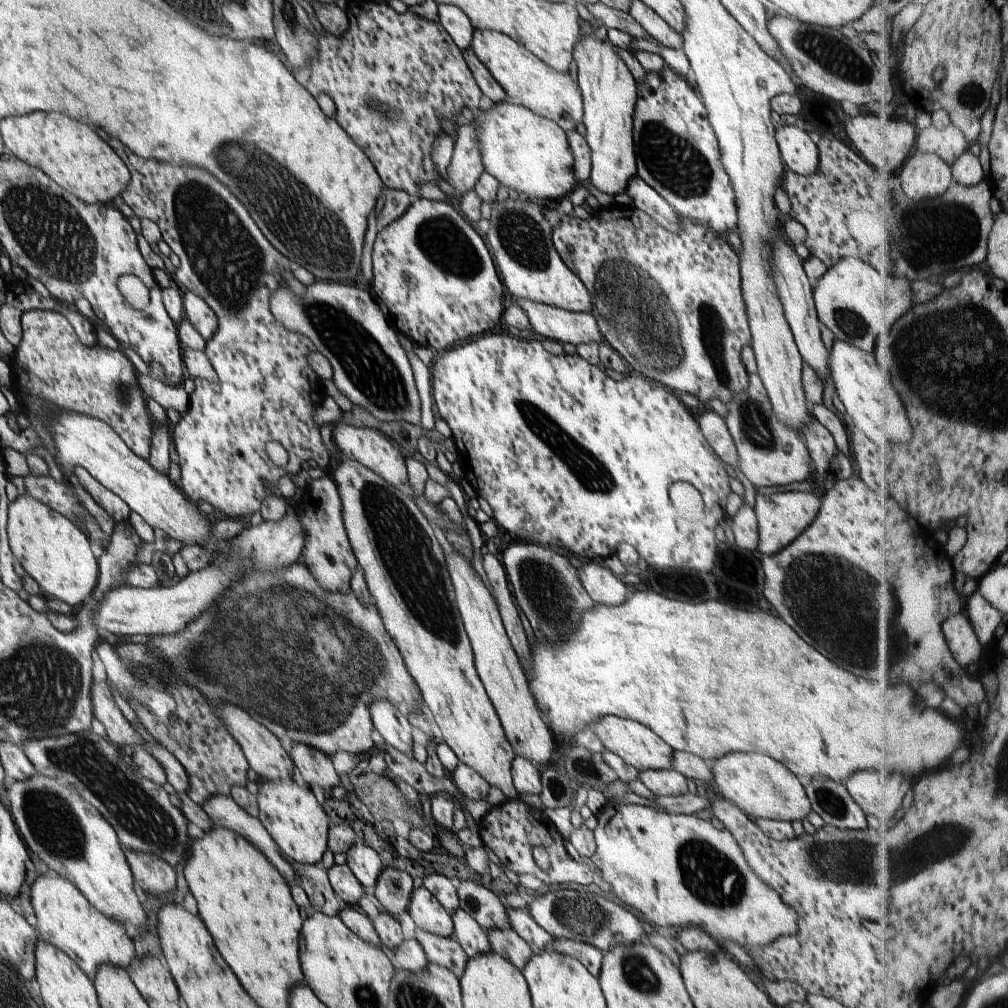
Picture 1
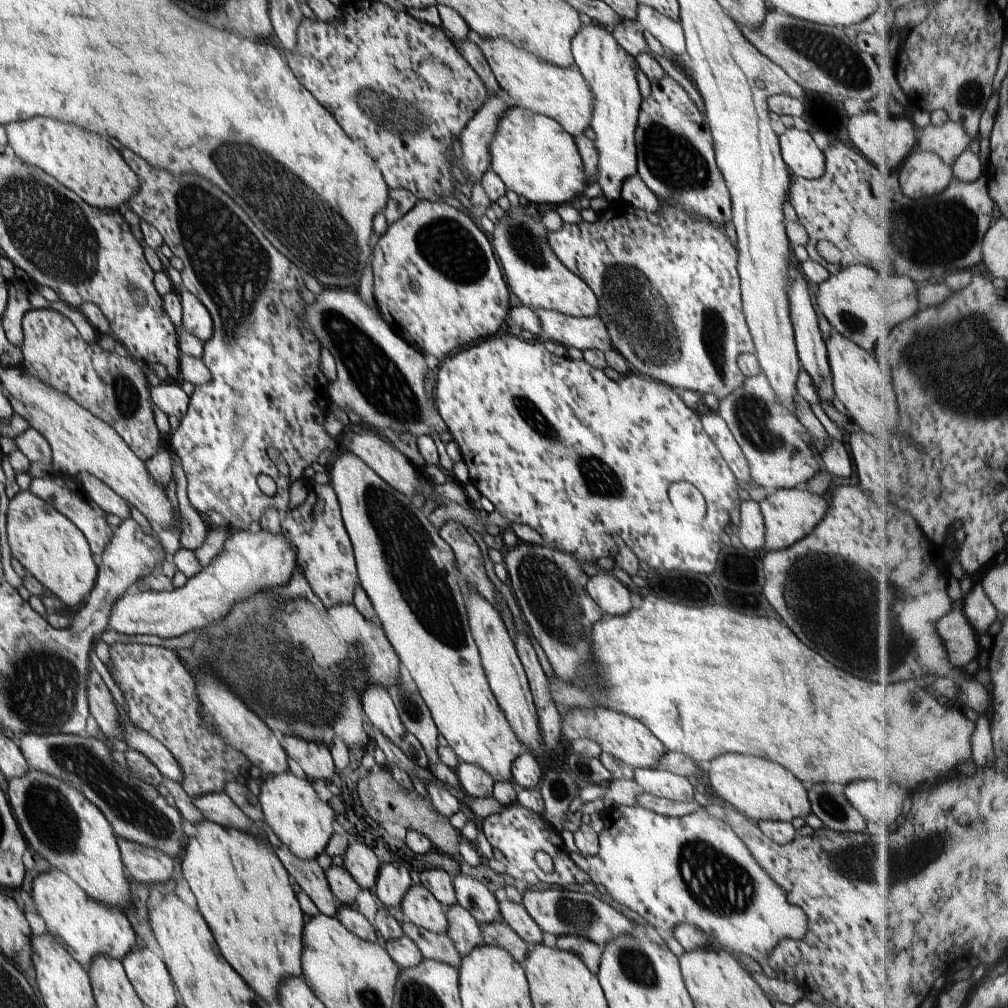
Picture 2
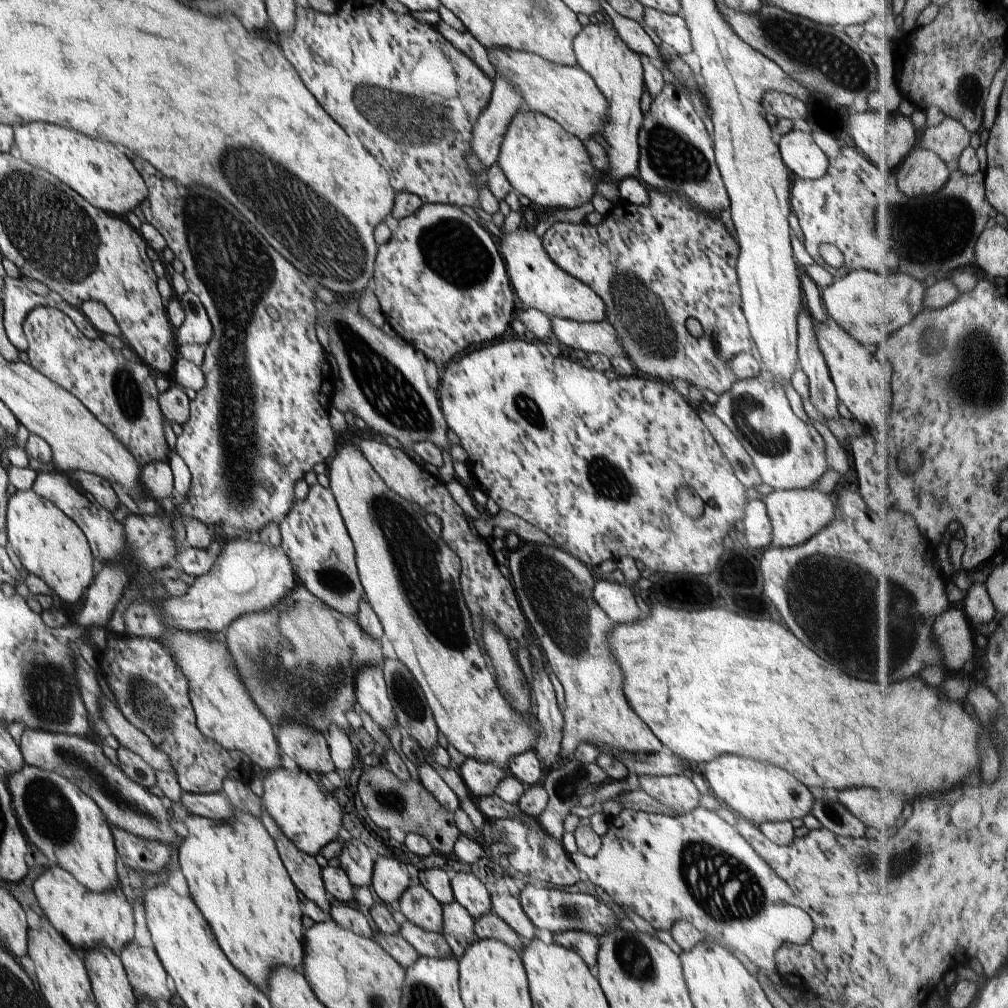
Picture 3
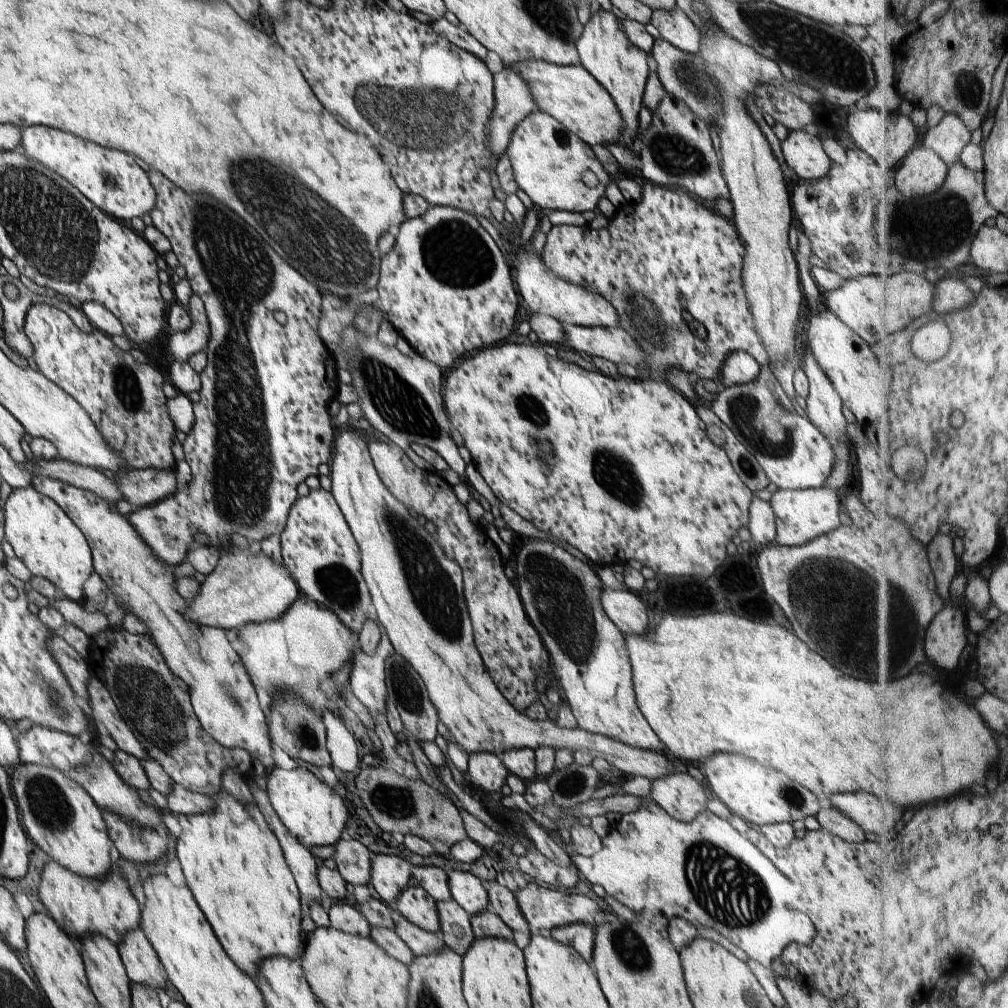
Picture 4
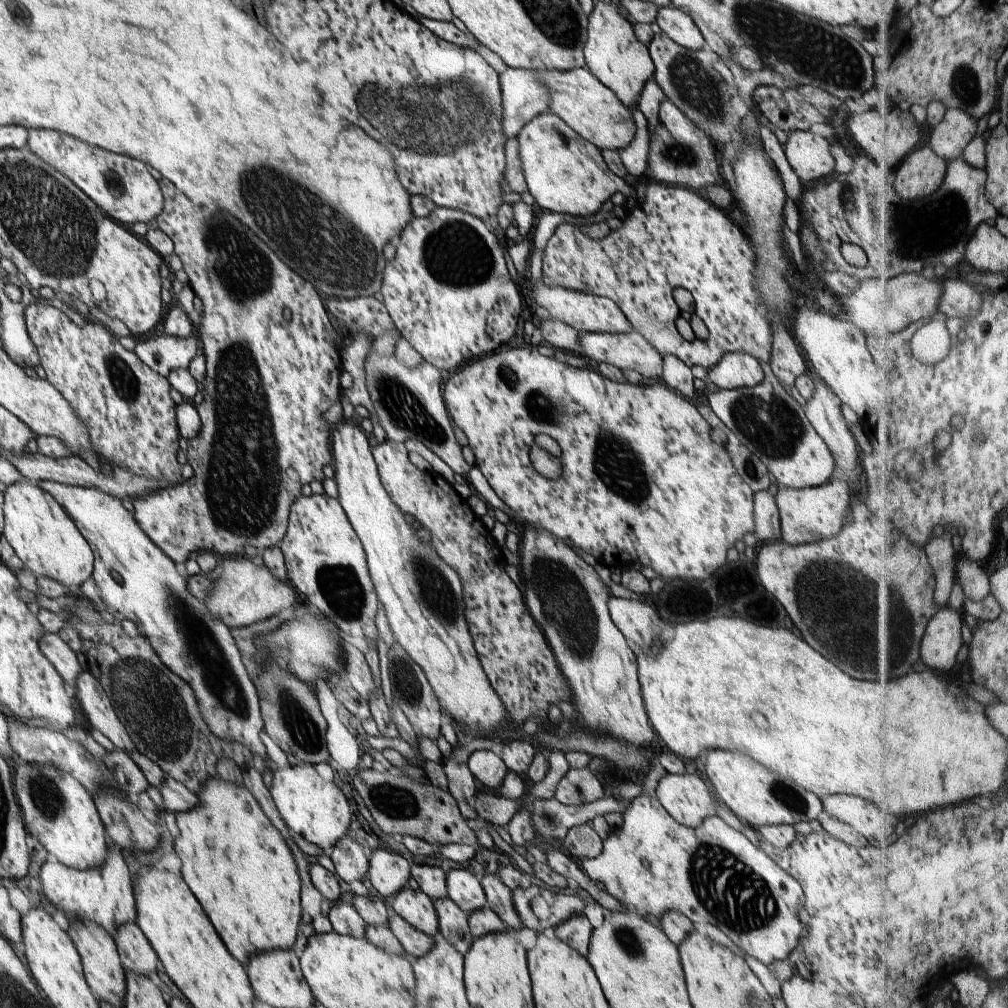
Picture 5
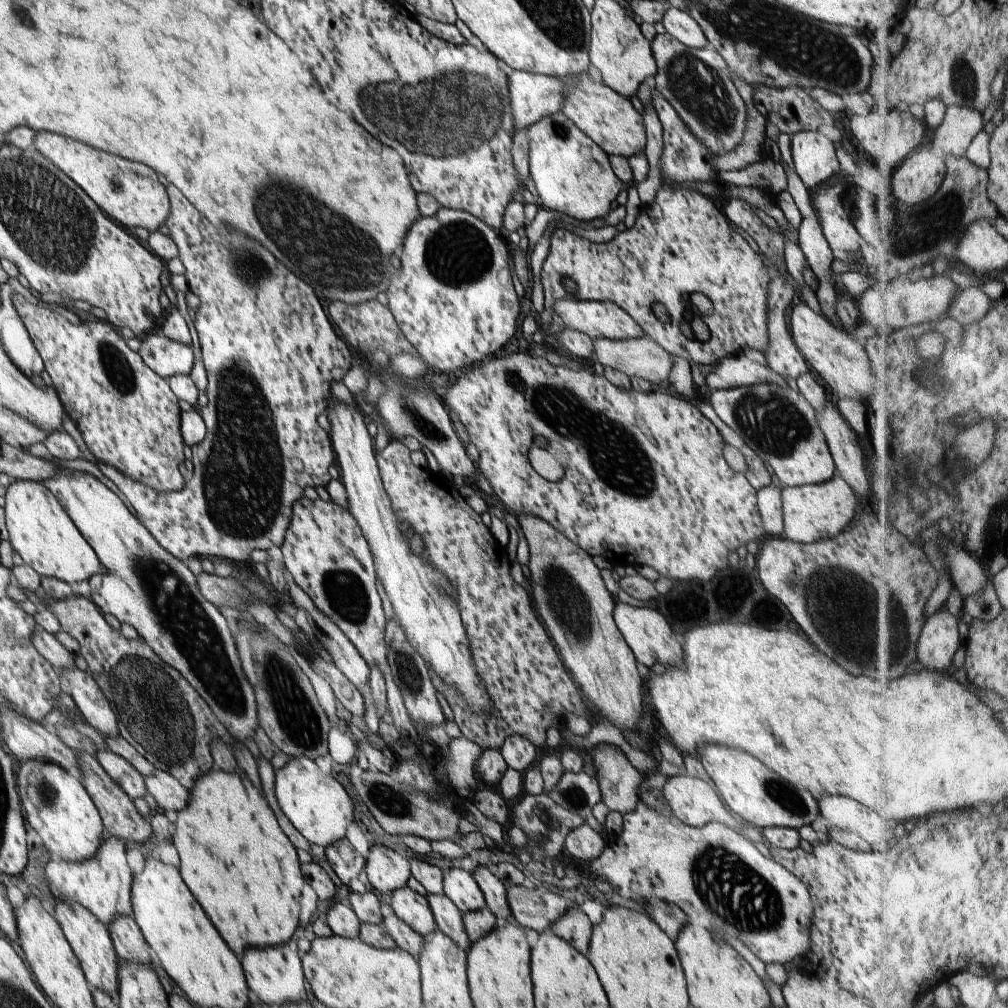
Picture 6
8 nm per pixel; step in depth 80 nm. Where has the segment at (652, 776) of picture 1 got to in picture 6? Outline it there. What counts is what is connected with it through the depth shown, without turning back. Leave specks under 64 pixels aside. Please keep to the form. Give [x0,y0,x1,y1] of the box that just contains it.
[662,774,747,833]

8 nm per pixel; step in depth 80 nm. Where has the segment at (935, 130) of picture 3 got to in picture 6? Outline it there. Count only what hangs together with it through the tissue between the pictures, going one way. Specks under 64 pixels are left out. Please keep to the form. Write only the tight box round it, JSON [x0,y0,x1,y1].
[935,105,986,156]

